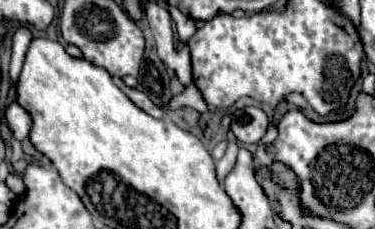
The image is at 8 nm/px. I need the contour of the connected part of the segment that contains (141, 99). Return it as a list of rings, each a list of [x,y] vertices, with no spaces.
[[[115,76],[115,84],[127,94],[127,98],[133,102],[133,104],[137,104],[141,110],[145,110],[147,114],[151,114],[153,118],[163,118],[163,110],[161,108],[157,108],[143,92],[139,92],[139,90],[135,90],[135,88],[129,88],[129,86],[125,86],[123,84],[123,80],[121,78],[117,78]]]

